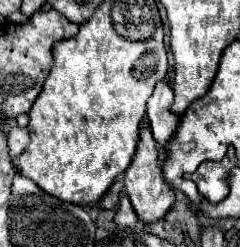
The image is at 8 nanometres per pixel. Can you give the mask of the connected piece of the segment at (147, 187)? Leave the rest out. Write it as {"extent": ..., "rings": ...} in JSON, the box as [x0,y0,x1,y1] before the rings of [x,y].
{"extent":[124,126,174,224],"rings":[[[150,126],[140,128],[140,140],[138,140],[134,158],[132,158],[130,166],[126,168],[124,184],[126,184],[126,192],[128,192],[130,200],[132,200],[134,210],[138,212],[140,220],[146,222],[146,224],[152,224],[152,222],[160,220],[174,204],[174,192],[172,192],[172,188],[166,186],[166,182],[162,178],[162,168],[160,168],[160,162],[158,162],[158,148],[154,144]]]}

